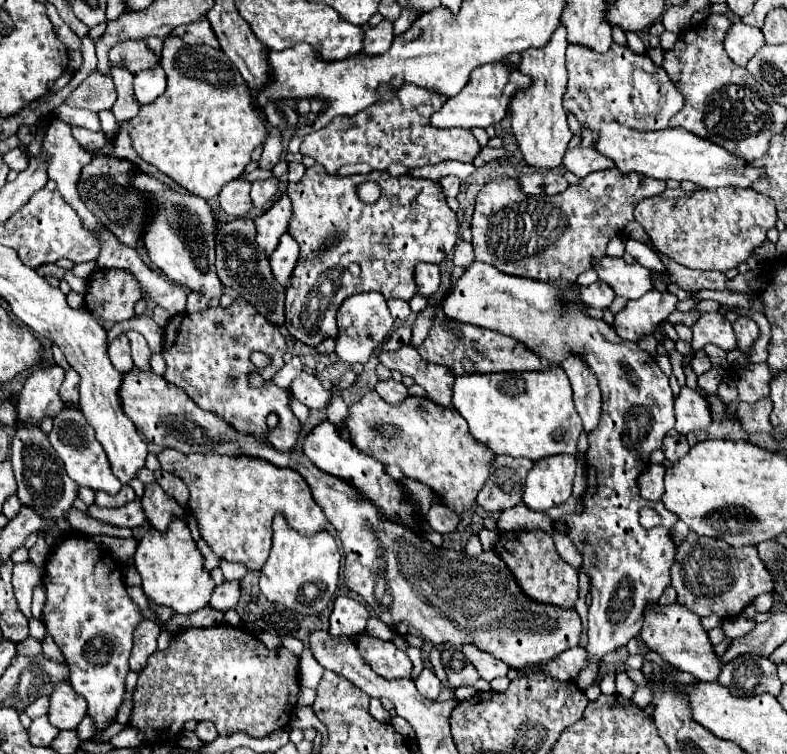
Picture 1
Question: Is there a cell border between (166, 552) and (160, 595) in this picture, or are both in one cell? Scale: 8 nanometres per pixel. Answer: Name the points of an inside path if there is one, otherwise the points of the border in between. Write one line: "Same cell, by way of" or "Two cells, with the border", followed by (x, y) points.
Same cell, by way of (161, 574)

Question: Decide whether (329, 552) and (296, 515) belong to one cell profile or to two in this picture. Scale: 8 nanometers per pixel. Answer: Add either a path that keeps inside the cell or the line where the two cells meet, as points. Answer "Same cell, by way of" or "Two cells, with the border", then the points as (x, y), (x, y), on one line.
Two cells, with the border (271, 547), (273, 547), (272, 524), (274, 516), (278, 512), (286, 515), (289, 525), (303, 535), (313, 536), (319, 531), (327, 530)

